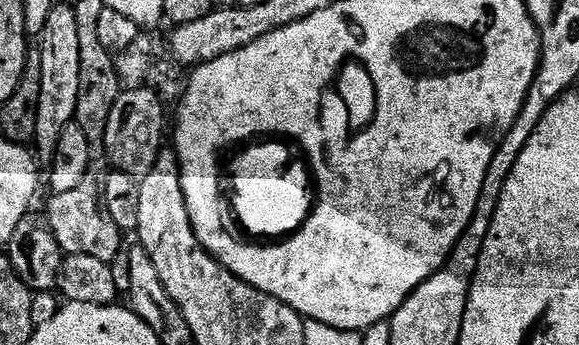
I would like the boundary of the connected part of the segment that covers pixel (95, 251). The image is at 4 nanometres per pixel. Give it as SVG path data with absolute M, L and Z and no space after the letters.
M93 180L81 182L63 194L54 194L46 206L46 218L50 230L56 236L63 255L83 254L96 256L96 260L111 263L118 254L123 253L122 238L124 231L118 227L116 220L108 212L104 201L104 190Z

